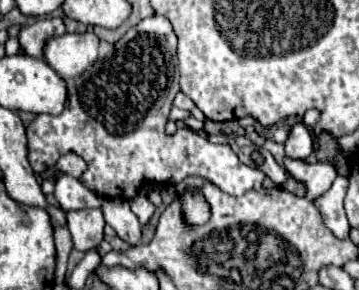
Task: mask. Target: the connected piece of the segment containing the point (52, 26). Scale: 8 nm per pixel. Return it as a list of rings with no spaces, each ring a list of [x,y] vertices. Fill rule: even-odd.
[[[46,17],[46,19],[38,19],[34,25],[22,27],[18,39],[22,45],[22,51],[26,55],[32,55],[36,59],[44,59],[44,47],[50,39],[54,37],[62,37],[66,33],[62,19],[58,17]]]

